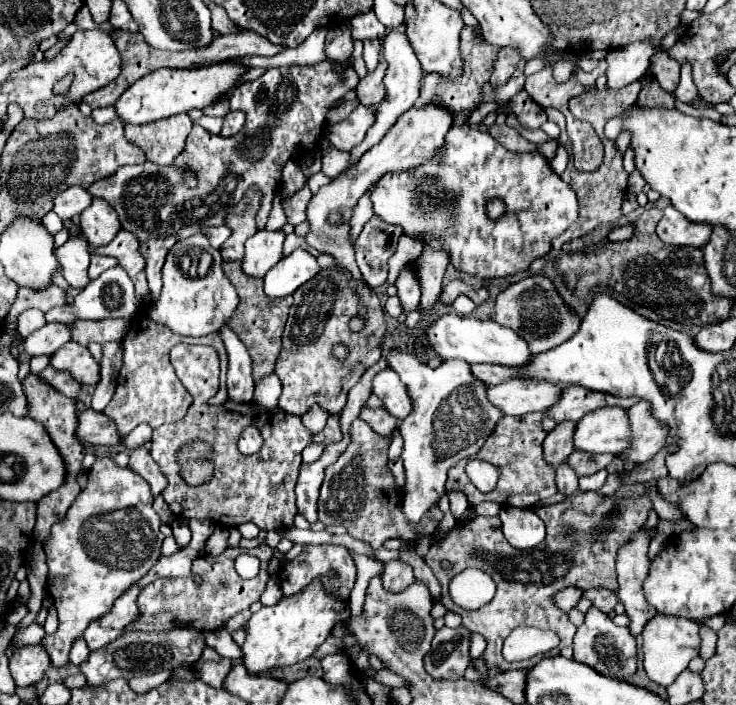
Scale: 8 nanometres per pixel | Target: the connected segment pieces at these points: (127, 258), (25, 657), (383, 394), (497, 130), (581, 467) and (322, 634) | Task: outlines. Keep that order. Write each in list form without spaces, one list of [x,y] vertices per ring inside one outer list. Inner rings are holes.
[[[121,229],[109,245],[97,247],[95,253],[115,257],[119,261],[119,265],[129,273],[131,281],[135,283],[135,295],[137,295],[139,303],[147,305],[147,301],[151,301],[151,291],[147,287],[147,277],[145,277],[145,259],[141,255],[139,241],[133,233]]]
[[[25,645],[9,659],[9,671],[17,687],[29,687],[37,683],[51,665],[51,657],[43,645]]]
[[[393,369],[377,373],[373,379],[373,393],[383,401],[393,417],[405,419],[411,413],[411,395]]]
[[[497,123],[491,125],[489,133],[491,133],[491,137],[495,141],[499,141],[509,151],[537,151],[535,143],[527,141],[523,135],[519,135],[517,129],[509,127],[507,123],[503,123],[503,125],[497,125]]]
[[[573,449],[573,453],[567,457],[567,463],[575,469],[577,475],[591,475],[591,473],[595,473],[599,469],[605,469],[613,459],[615,457],[611,457],[611,453],[595,455],[595,453]]]
[[[315,579],[301,593],[283,597],[279,603],[271,607],[261,607],[257,613],[253,613],[253,617],[245,625],[247,641],[241,647],[245,655],[243,663],[253,675],[265,673],[271,667],[299,663],[311,657],[317,651],[317,647],[325,641],[325,637],[331,633],[331,629],[337,623],[347,621],[349,615],[349,601],[341,599],[339,595],[335,595],[335,591],[329,591],[323,585],[323,581]]]

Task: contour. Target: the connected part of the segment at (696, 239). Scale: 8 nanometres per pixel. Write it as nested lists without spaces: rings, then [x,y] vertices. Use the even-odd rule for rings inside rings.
[[[671,205],[663,211],[663,219],[657,225],[657,235],[667,245],[689,245],[689,247],[705,247],[711,237],[713,227],[707,223],[691,223]]]

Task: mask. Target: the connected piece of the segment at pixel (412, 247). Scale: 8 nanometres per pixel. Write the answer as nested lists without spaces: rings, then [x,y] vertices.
[[[403,235],[403,237],[399,239],[399,247],[397,247],[395,255],[393,255],[391,261],[389,261],[389,279],[387,279],[387,283],[393,283],[393,281],[397,279],[397,275],[399,275],[399,271],[403,269],[403,265],[405,265],[409,259],[417,257],[421,251],[423,251],[423,247],[419,247],[419,241],[413,241],[411,237]]]

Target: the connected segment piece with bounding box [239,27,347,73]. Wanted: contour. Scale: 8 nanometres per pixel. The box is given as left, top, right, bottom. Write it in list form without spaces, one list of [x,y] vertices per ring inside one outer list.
[[[315,29],[305,43],[301,43],[301,47],[297,49],[283,49],[279,55],[275,57],[243,57],[239,61],[247,61],[247,65],[251,67],[289,67],[289,65],[317,65],[321,61],[327,61],[331,65],[335,65],[337,73],[343,73],[343,69],[347,69],[345,61],[337,61],[327,57],[325,53],[325,35],[327,29]]]

